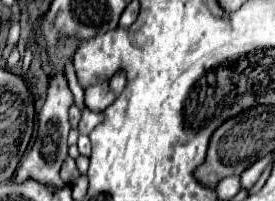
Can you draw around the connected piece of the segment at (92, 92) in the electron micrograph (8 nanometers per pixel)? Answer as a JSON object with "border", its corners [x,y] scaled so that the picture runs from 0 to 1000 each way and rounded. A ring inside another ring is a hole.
{"border":[[[389,418],[331,428],[309,458],[309,517],[338,557],[375,557],[375,537],[389,537],[411,498],[418,498],[418,478],[411,478],[411,458],[404,458],[404,438]]]}

